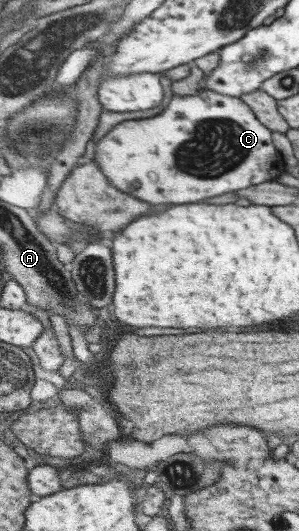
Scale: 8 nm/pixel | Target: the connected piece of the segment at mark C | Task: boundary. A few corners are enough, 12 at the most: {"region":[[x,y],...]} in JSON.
{"region":[[175,95],[118,123],[93,161],[154,205],[276,180],[242,98]]}

